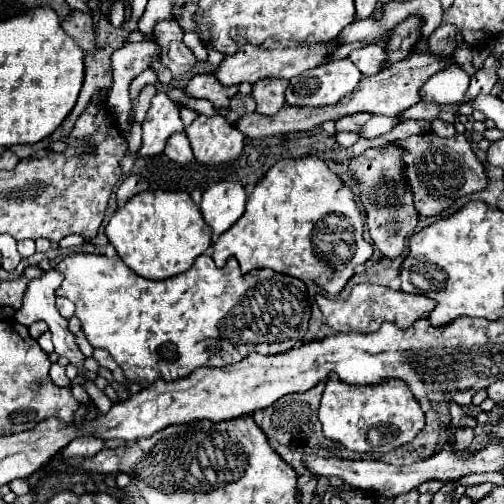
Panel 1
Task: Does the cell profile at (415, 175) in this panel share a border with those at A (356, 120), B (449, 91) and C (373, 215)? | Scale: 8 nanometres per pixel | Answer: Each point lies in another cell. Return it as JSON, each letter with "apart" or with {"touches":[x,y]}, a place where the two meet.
{"A":"apart","B":"apart","C":{"touches":[405,179]}}

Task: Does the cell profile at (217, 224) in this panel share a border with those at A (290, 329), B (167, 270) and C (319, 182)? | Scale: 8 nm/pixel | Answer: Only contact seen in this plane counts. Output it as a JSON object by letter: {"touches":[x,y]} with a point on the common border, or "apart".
{"A":"apart","B":{"touches":[206,222]},"C":{"touches":[237,221]}}

